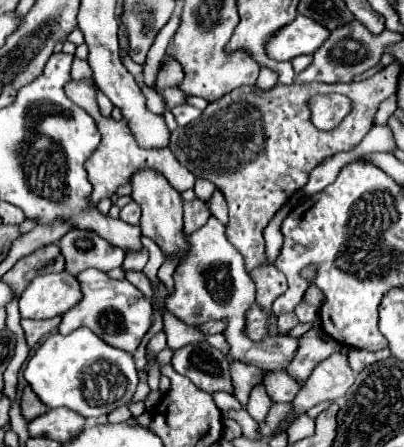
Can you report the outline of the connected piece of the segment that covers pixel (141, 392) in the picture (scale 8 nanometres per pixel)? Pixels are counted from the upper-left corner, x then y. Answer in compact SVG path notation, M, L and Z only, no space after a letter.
M145 369L140 370L138 372L138 375L139 375L139 383L137 385L136 392L133 398L131 399L130 403L144 401L144 399L150 392L150 388L147 383L148 377Z

